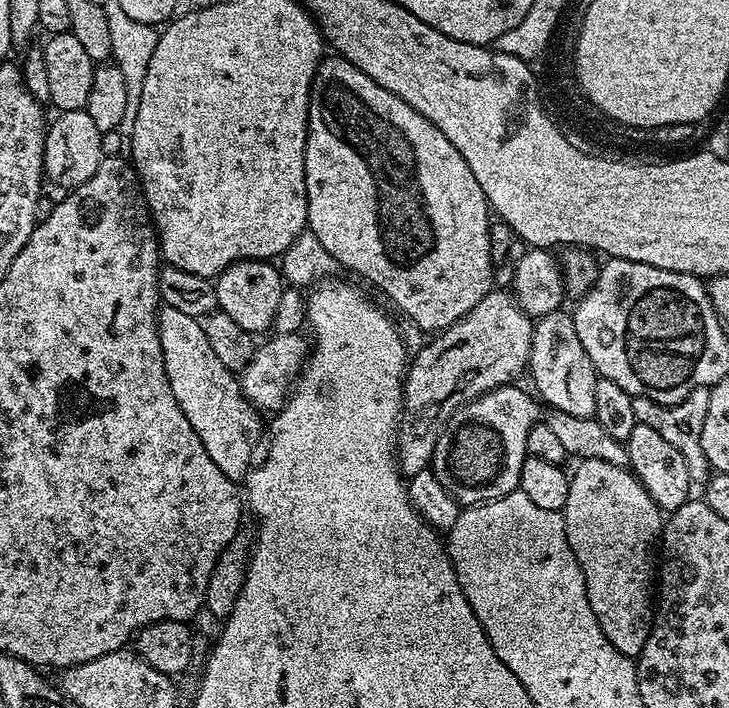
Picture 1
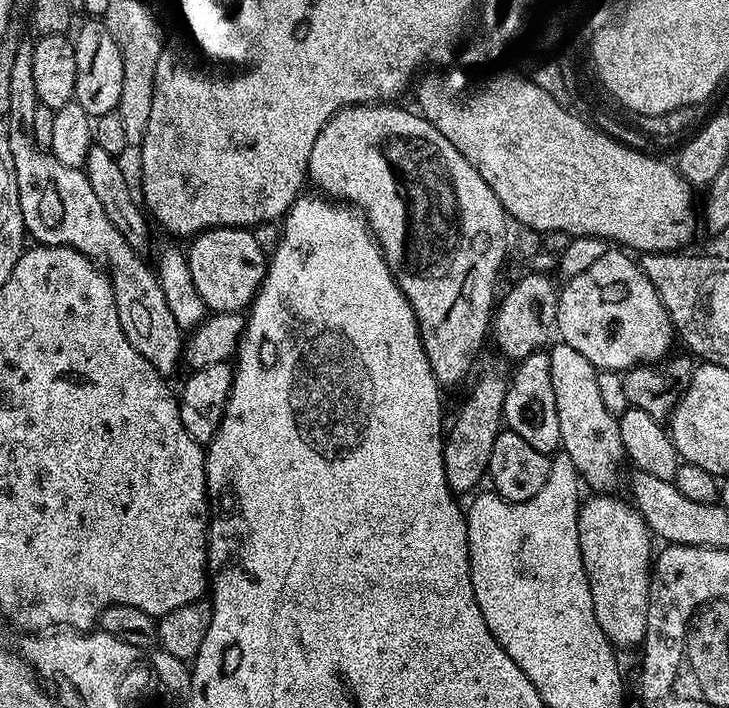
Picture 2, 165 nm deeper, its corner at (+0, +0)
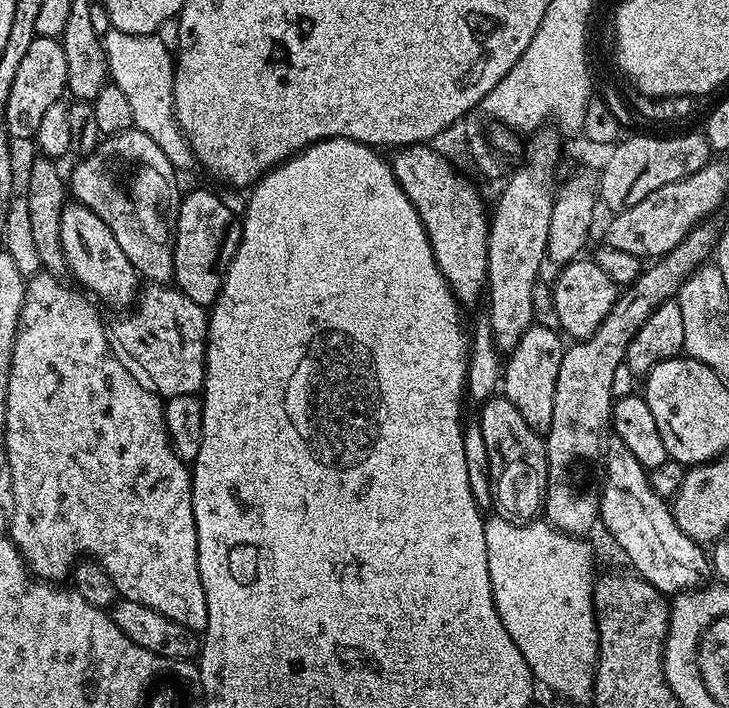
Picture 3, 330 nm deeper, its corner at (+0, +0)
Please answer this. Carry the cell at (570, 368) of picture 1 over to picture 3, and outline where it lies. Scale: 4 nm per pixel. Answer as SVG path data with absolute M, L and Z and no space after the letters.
M609 439L606 444L606 455L602 460L602 491L600 494L600 519L606 531L612 535L612 540L624 551L624 556L629 560L631 571L640 576L650 586L665 594L679 594L691 592L697 588L705 587L710 580L710 556L707 551L696 541L691 540L676 525L672 517L672 509L669 501L663 500L652 488L649 473L626 450L626 446L620 440Z

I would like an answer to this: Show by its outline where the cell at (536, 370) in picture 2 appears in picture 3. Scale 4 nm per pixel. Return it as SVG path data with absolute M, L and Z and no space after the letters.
M533 323L526 334L522 334L518 346L507 353L502 368L502 394L514 402L526 426L541 434L547 434L550 418L554 418L554 386L558 378L558 366L562 366L565 347L565 341L557 329Z

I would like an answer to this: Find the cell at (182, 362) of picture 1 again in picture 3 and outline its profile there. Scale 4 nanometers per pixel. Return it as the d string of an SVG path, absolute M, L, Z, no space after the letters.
M77 202L65 203L60 211L60 241L67 271L72 271L71 279L85 293L91 294L97 301L108 303L112 308L120 308L116 310L127 309L137 299L142 277L130 258L126 258L122 246L118 246L118 238L110 234L110 226L106 226L94 210Z

